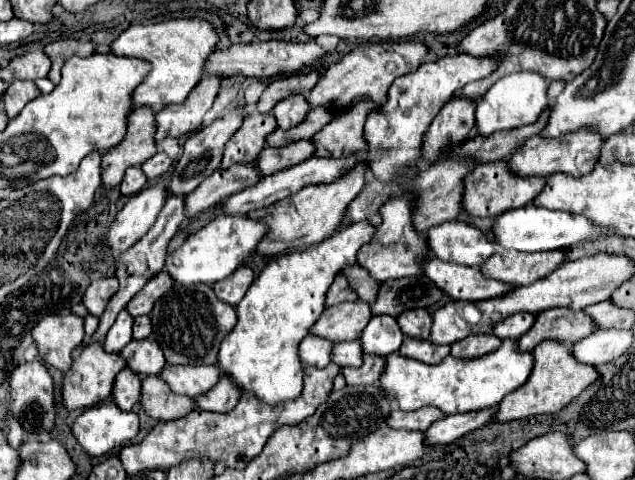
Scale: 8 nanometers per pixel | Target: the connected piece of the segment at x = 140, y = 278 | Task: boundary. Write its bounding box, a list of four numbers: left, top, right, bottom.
[91,197,185,341]

